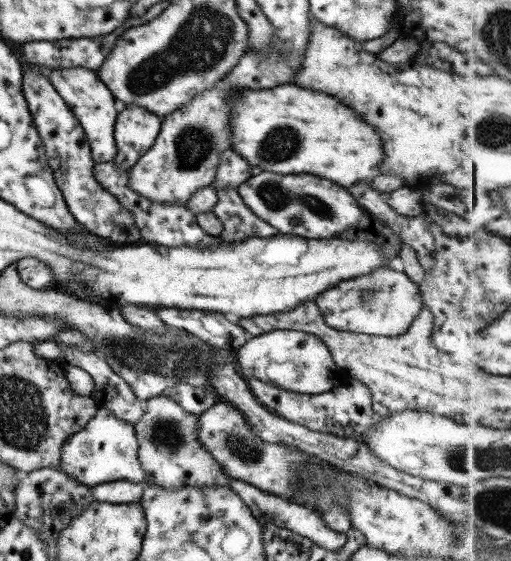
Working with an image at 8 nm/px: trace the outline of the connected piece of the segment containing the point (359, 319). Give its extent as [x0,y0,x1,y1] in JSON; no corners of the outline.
[315,267,423,337]

